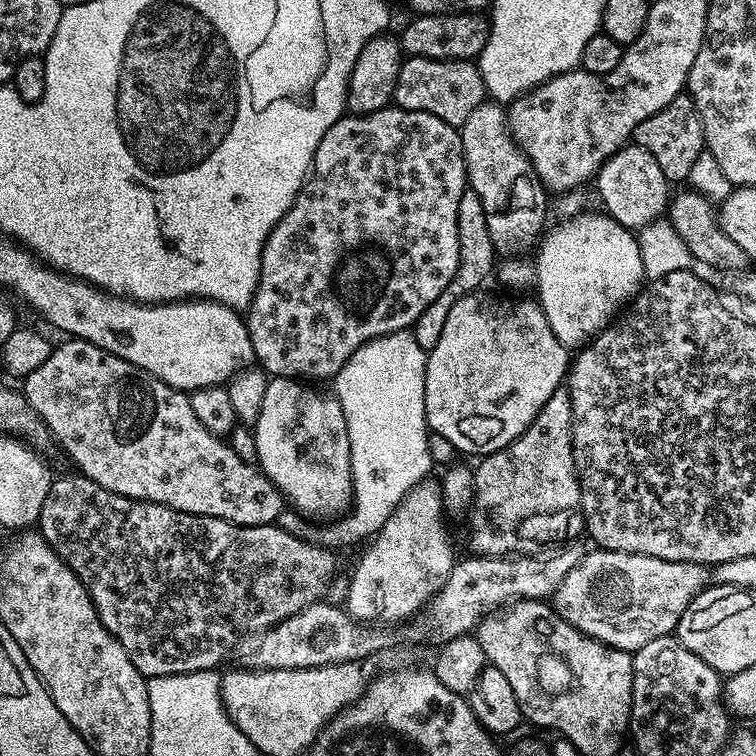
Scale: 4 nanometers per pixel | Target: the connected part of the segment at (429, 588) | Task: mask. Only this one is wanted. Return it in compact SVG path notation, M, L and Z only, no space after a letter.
M425 478L405 494L401 504L397 505L394 514L386 518L386 526L372 537L363 549L356 569L350 572L346 611L348 615L361 622L379 622L388 626L391 620L407 622L427 605L428 601L442 590L446 578L454 563L452 540L448 537L448 528L444 515L444 502L439 483L435 479Z

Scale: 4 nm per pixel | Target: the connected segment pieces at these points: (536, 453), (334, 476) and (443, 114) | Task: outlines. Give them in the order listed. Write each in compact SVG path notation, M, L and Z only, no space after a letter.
M558 390L550 394L546 406L538 410L534 422L530 422L527 430L519 436L512 444L507 444L502 450L491 452L488 456L479 461L480 465L475 465L476 473L476 497L472 503L470 521L472 520L472 544L475 551L481 556L498 556L501 558L511 557L513 554L521 556L538 556L542 550L547 549L547 544L552 544L555 540L564 540L568 536L568 531L572 528L572 523L578 520L580 511L580 479L576 476L576 463L572 453L572 400L568 397L567 391Z
M277 376L269 379L266 398L262 398L262 410L254 425L258 446L258 467L269 476L273 486L284 495L285 501L308 516L336 518L347 513L353 505L352 463L350 462L350 438L346 430L346 418L335 395L319 392L319 387L309 386L295 378Z
M408 56L400 67L394 104L411 112L434 114L450 127L459 130L466 118L474 114L479 104L485 103L484 82L479 67L468 58L435 60L429 56Z

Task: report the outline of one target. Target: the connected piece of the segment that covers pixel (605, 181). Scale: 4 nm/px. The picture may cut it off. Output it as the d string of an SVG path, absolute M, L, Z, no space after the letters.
M634 142L619 148L618 151L600 167L594 177L596 192L600 195L603 211L613 216L626 228L639 230L647 224L661 219L670 203L670 182L662 174L658 162L642 146Z

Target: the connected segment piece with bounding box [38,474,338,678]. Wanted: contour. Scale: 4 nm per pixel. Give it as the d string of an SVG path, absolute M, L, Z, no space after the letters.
M83 474L64 476L53 479L46 502L40 511L38 531L44 535L46 542L55 552L64 557L68 567L76 573L77 578L84 583L90 598L94 602L100 620L110 630L110 634L126 650L130 662L145 678L153 676L169 676L170 674L186 674L187 672L206 672L215 669L216 664L224 660L224 655L231 653L236 643L250 632L260 632L263 628L272 628L278 622L298 614L306 606L323 601L328 596L328 587L338 575L336 569L335 551L320 547L315 542L306 544L292 532L280 528L276 524L262 526L246 526L231 524L228 520L220 520L216 516L191 516L149 500L132 500L122 494L114 494Z

